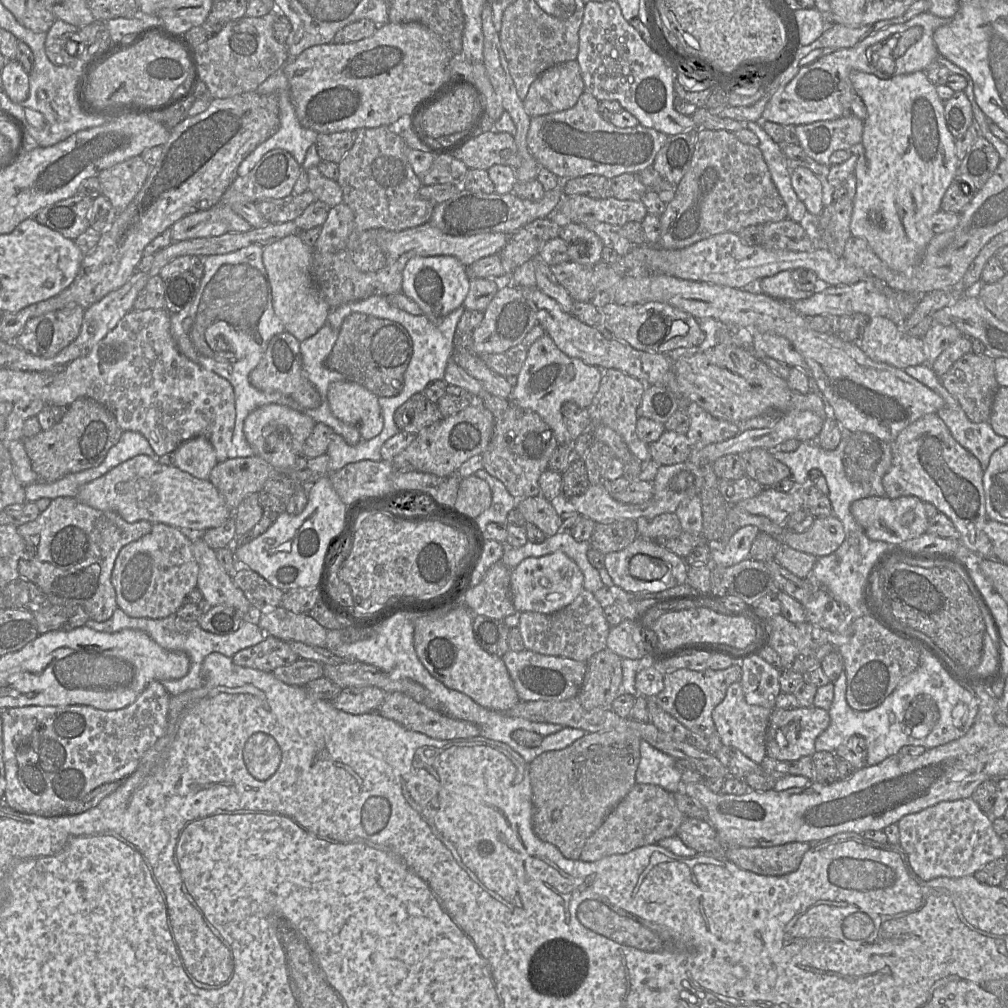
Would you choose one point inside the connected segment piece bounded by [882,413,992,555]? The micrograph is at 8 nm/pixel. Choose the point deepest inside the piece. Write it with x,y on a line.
927,462

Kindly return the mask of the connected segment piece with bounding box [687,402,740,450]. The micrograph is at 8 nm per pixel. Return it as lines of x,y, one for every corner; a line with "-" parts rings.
694,402
689,404
687,412
690,417
687,437
692,450
725,441
740,432
738,424
715,418

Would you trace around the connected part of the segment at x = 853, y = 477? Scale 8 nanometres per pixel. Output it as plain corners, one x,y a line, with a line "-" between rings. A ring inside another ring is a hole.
865,432
848,434
843,464
851,482
869,483
881,457
881,444
875,436

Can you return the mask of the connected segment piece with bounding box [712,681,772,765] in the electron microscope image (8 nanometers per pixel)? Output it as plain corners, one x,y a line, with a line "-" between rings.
736,681
728,687
723,701
714,708
712,718
723,745
738,749
760,765
767,755
766,734
771,713
772,709
748,704
741,683

